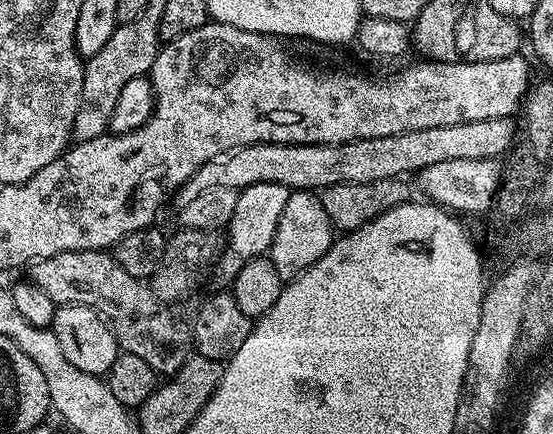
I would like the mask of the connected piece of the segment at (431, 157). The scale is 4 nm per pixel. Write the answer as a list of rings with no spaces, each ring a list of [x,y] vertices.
[[[492,117],[488,121],[470,121],[460,125],[437,127],[424,131],[406,131],[403,135],[378,137],[376,139],[358,139],[355,143],[334,143],[332,145],[292,145],[291,143],[257,143],[247,147],[239,147],[225,157],[208,161],[184,181],[184,185],[173,192],[172,203],[175,208],[182,208],[200,197],[200,193],[208,193],[208,189],[232,189],[240,192],[250,185],[275,183],[284,185],[295,191],[313,191],[325,189],[337,183],[371,183],[385,179],[406,177],[409,171],[420,173],[428,165],[437,165],[440,161],[476,161],[477,159],[501,160],[501,155],[511,150],[516,143],[516,123],[511,117]]]

